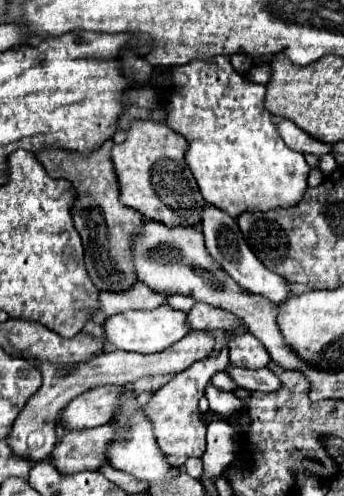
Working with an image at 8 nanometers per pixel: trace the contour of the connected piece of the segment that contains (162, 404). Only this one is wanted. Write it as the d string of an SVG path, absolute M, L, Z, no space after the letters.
M227 348L221 350L219 356L205 358L201 362L195 362L191 368L179 372L173 376L169 384L165 384L159 392L151 396L151 400L145 404L145 416L149 422L153 422L153 434L157 438L161 454L165 454L167 462L171 466L183 466L187 458L197 456L205 452L205 422L203 414L199 412L199 398L205 394L205 386L211 380L213 374L225 370L229 366Z

